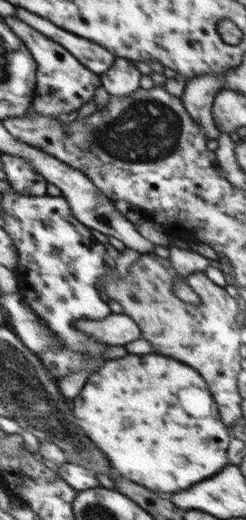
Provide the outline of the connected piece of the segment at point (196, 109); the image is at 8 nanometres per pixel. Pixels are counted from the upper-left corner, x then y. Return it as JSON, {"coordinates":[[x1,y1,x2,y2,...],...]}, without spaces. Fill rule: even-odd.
{"coordinates":[[207,73,199,75,185,84,181,95,182,105,197,123,207,139,219,139,221,134,211,112,215,95,223,89,221,79,225,73]]}

